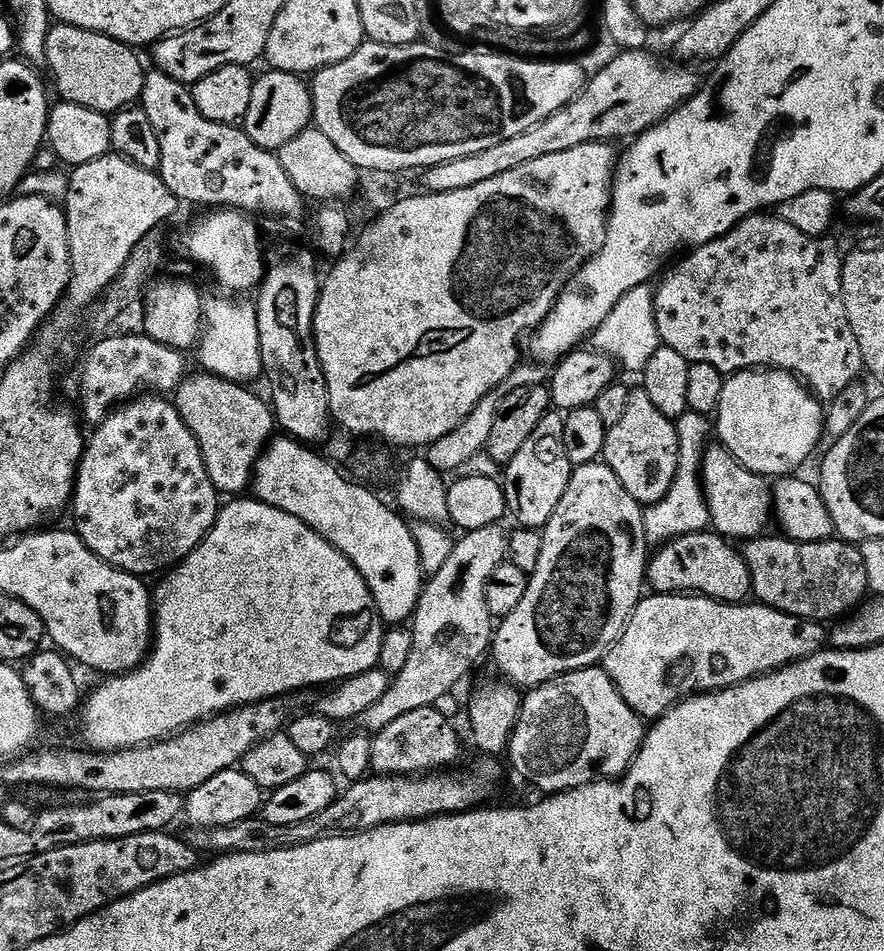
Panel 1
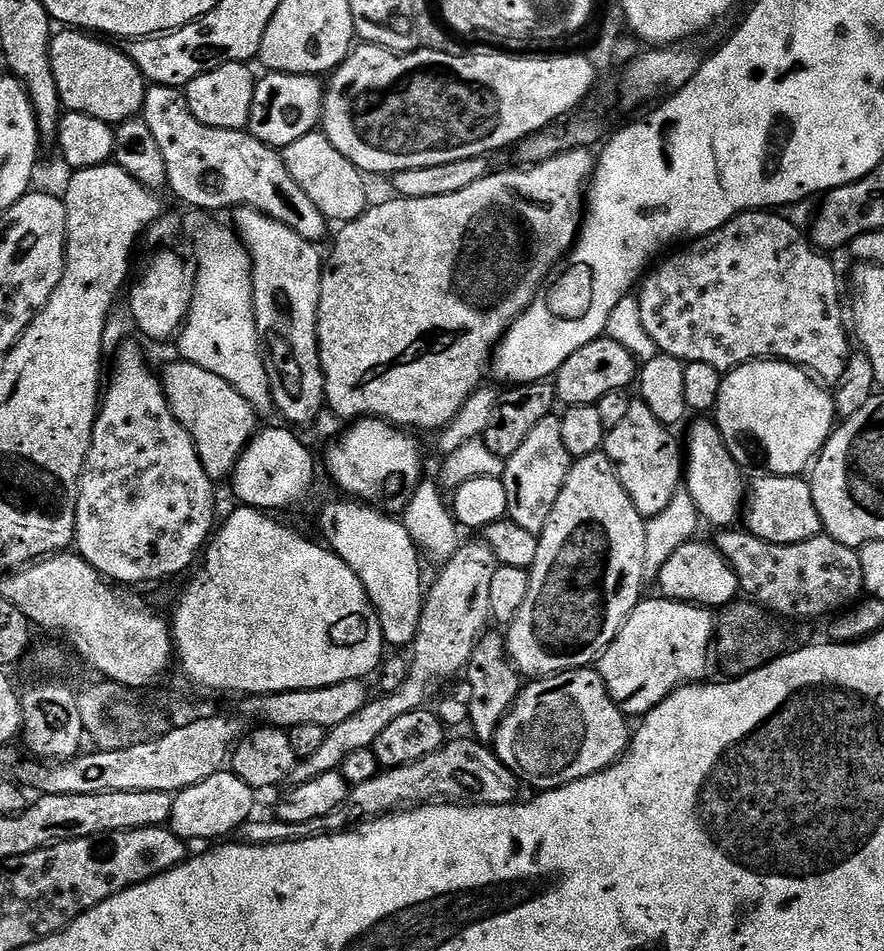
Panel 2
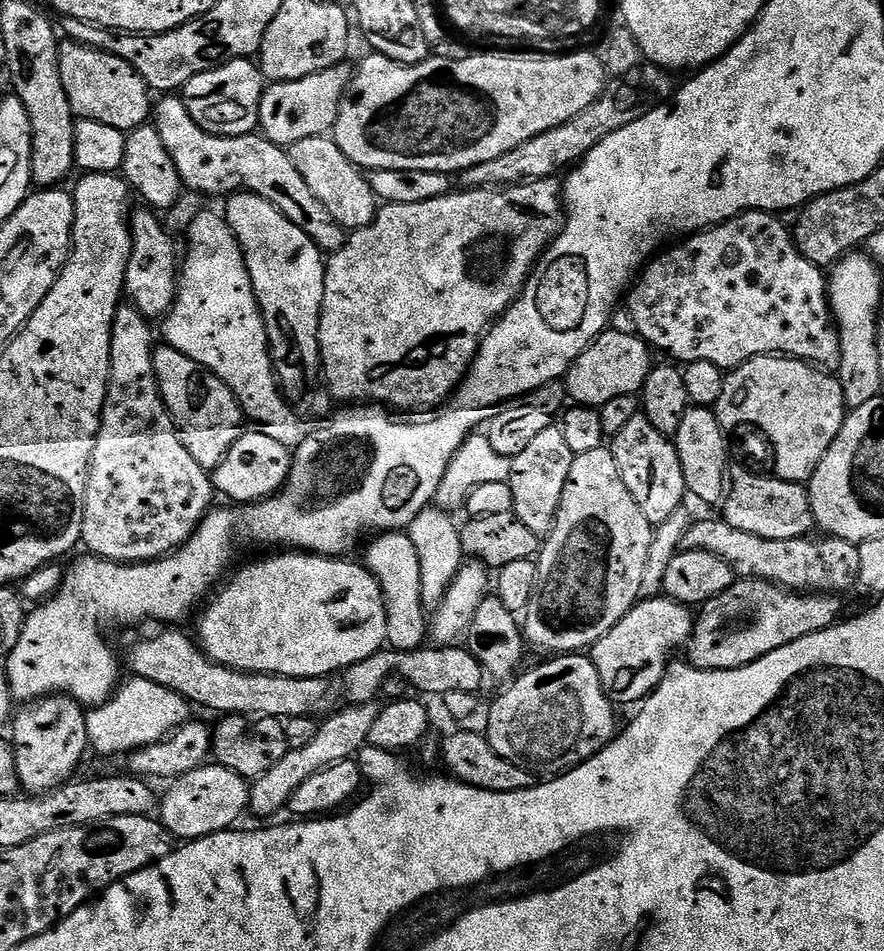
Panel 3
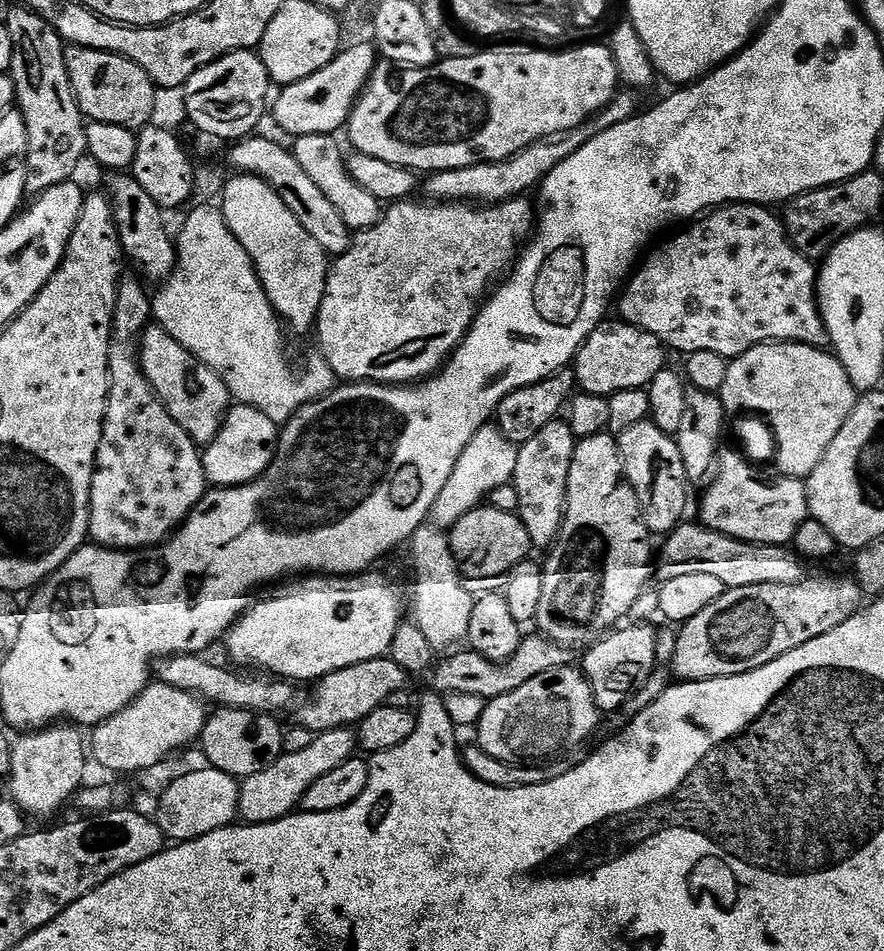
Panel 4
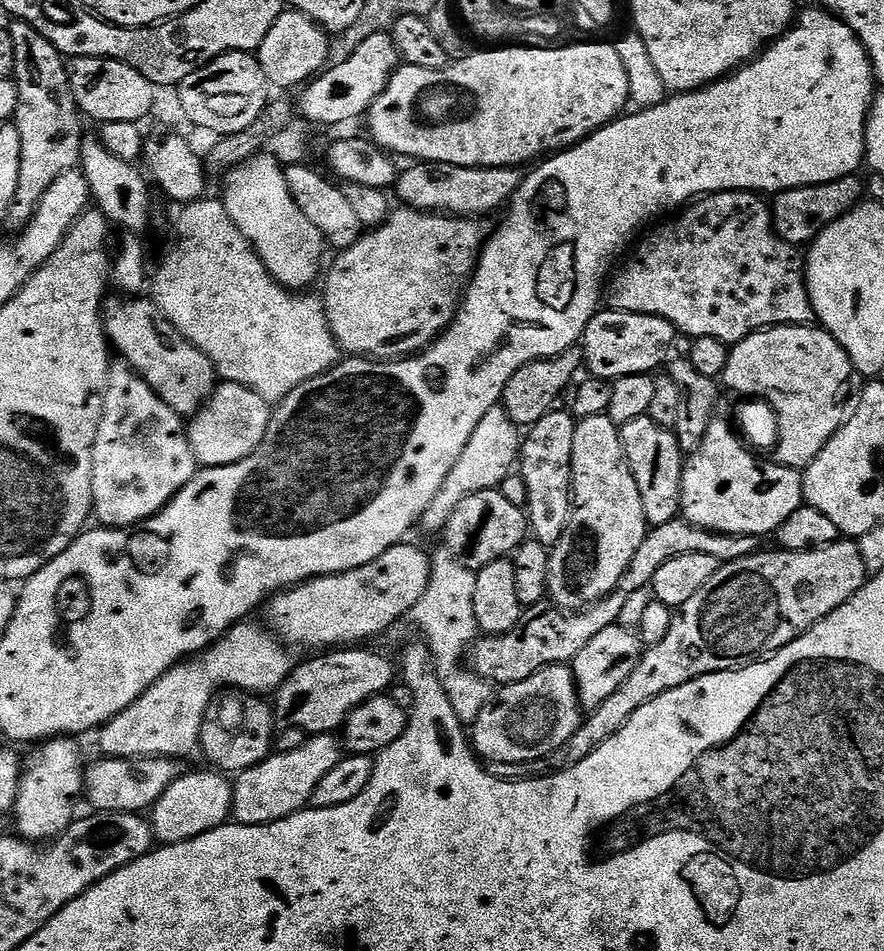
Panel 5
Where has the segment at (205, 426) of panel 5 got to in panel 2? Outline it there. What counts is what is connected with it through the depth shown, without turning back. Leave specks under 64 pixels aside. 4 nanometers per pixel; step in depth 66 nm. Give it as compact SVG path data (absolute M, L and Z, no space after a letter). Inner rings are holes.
M287 427L268 428L257 431L248 443L236 471L230 477L230 485L236 491L241 505L261 510L288 508L296 504L312 488L316 480L316 460L308 453L308 448Z

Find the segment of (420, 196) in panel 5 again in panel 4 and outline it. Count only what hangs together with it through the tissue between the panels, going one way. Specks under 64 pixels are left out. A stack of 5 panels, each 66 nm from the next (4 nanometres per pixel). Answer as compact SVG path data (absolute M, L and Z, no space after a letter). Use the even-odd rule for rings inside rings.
M620 90L616 97L607 104L602 111L591 116L586 123L579 128L571 128L568 132L561 132L547 140L537 140L528 148L523 148L518 154L514 154L508 160L499 160L489 164L475 164L465 168L450 168L444 171L434 171L427 177L428 192L436 202L499 202L502 200L514 200L528 194L543 180L544 176L558 166L574 150L578 150L590 138L602 134L610 126L616 126L618 122L626 122L632 116L641 111L642 105L635 91Z

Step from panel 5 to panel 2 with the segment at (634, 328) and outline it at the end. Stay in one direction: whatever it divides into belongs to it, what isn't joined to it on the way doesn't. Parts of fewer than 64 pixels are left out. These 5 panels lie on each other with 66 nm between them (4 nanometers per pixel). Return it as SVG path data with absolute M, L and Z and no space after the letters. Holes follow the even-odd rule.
M601 338L582 346L564 365L558 369L554 377L557 401L564 406L594 406L606 394L614 394L627 389L628 383L638 376L638 361L626 350L626 346L618 346L618 342Z

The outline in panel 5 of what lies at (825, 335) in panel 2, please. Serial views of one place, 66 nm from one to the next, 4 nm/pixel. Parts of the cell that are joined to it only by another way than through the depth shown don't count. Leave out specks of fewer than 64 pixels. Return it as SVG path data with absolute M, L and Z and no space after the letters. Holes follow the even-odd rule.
M710 192L693 200L677 216L677 220L661 228L653 227L653 232L635 245L636 260L628 260L615 269L606 288L609 309L661 316L671 322L677 333L685 332L688 338L718 338L729 346L762 328L813 323L808 283L804 281L805 257L797 245L787 244L776 232L769 201L763 195Z

